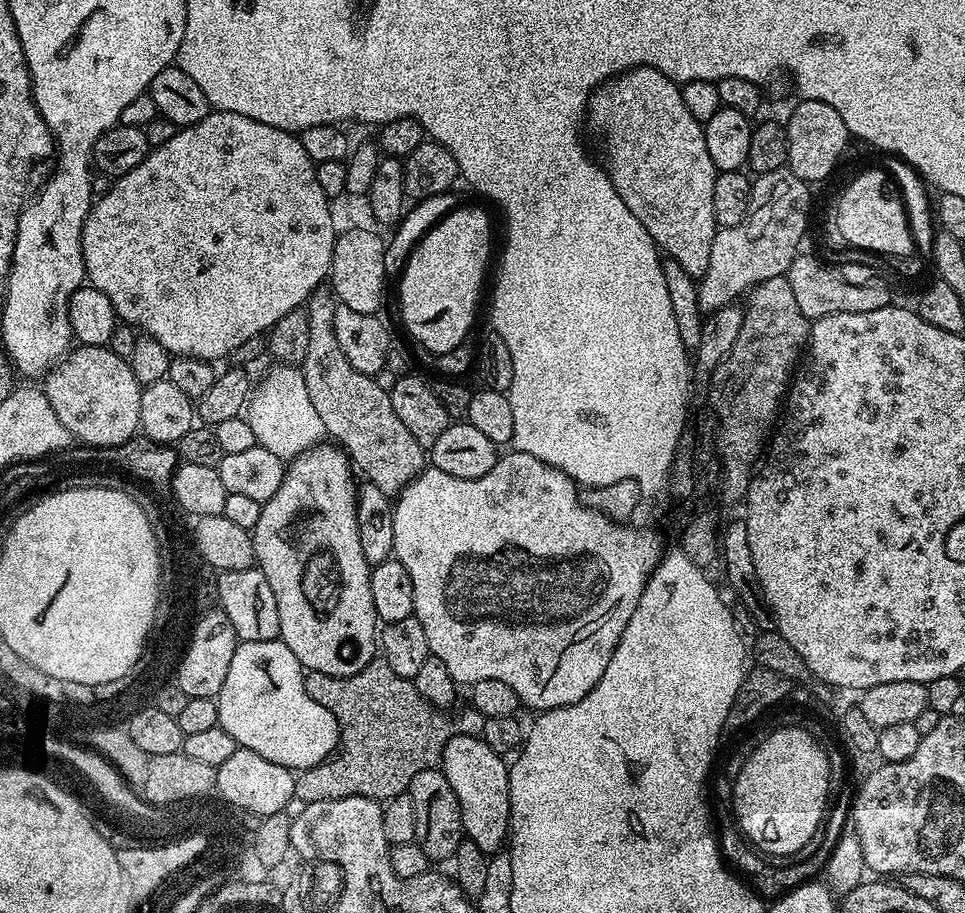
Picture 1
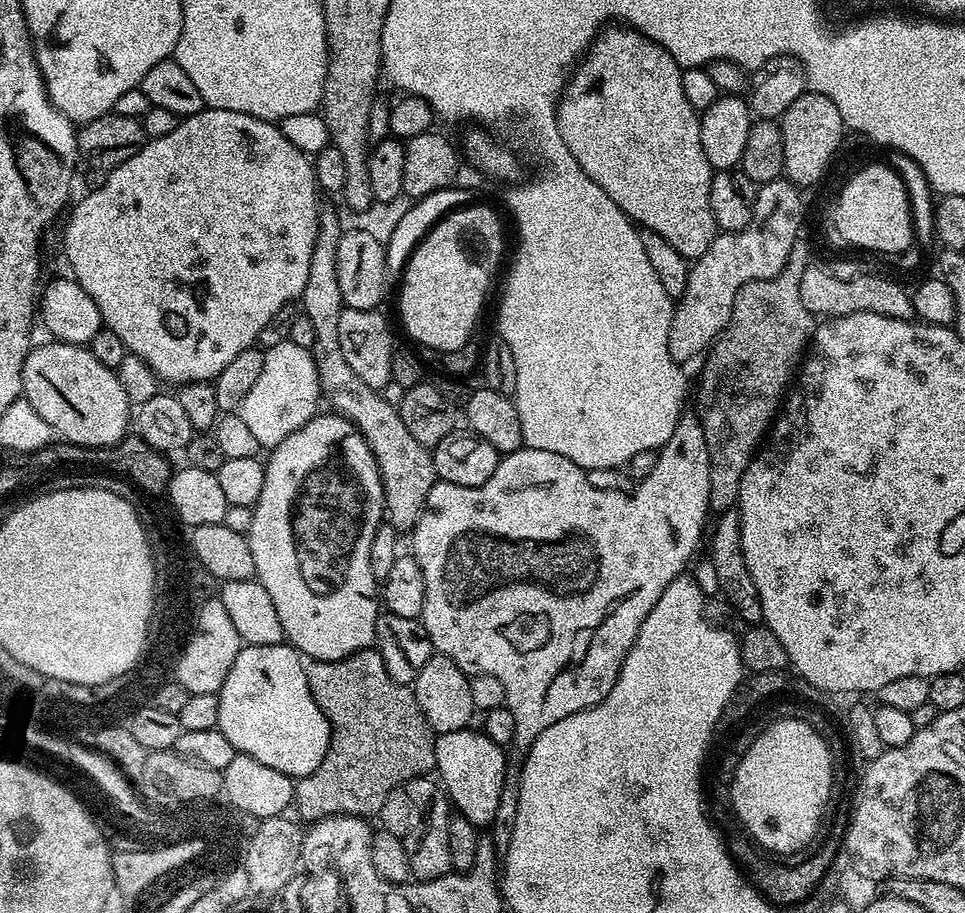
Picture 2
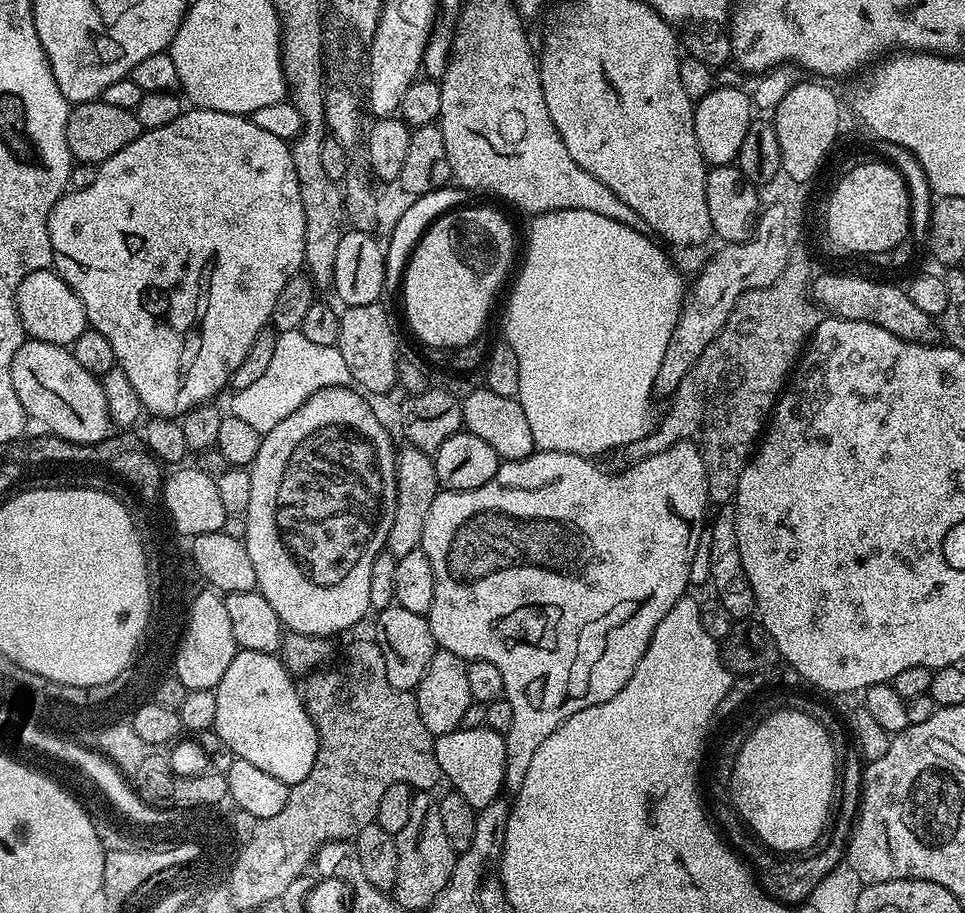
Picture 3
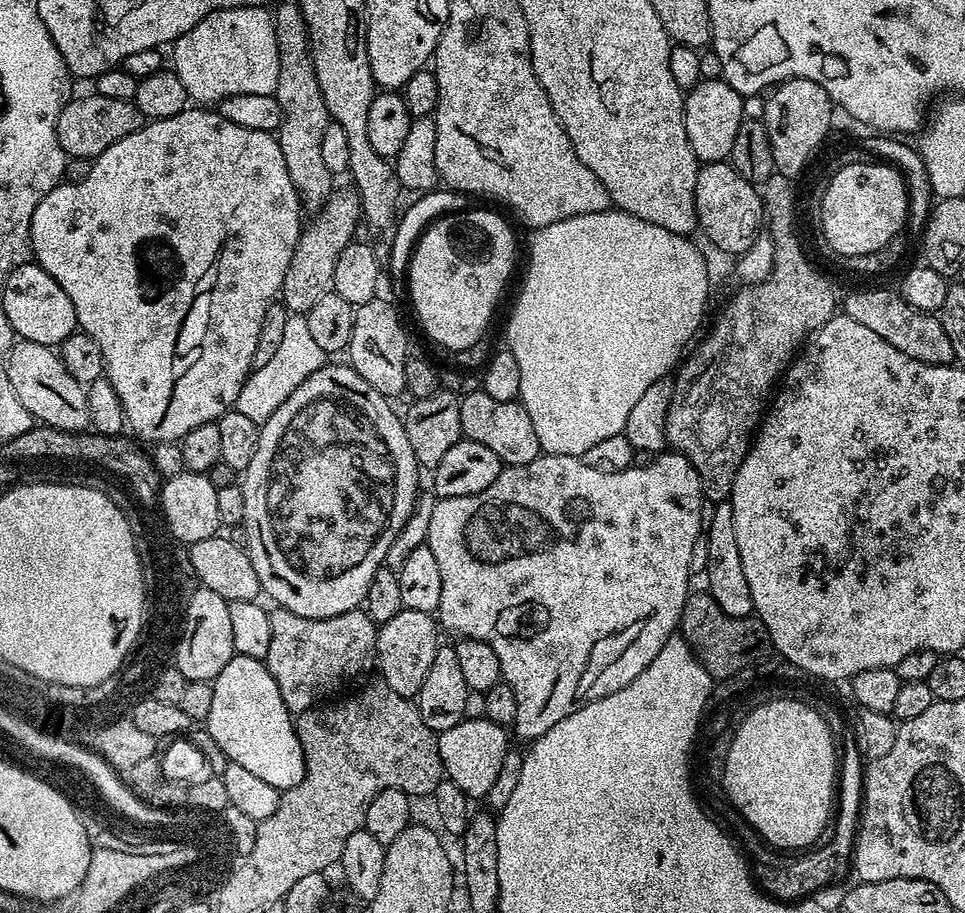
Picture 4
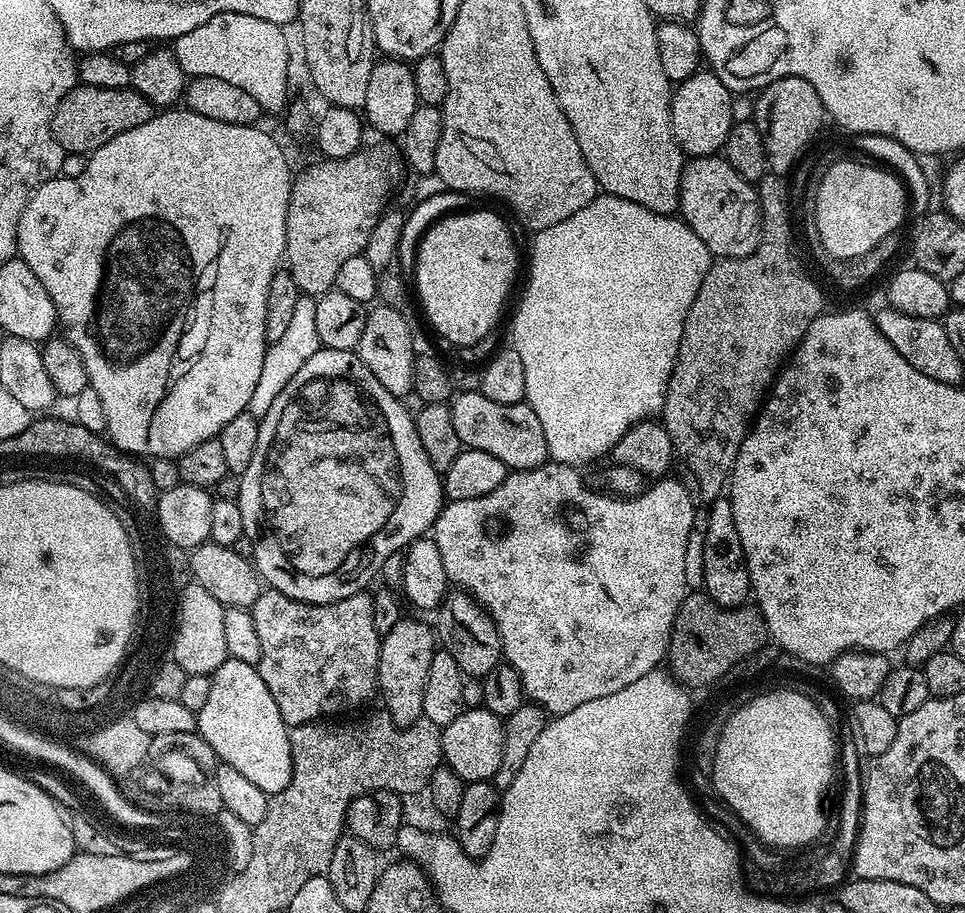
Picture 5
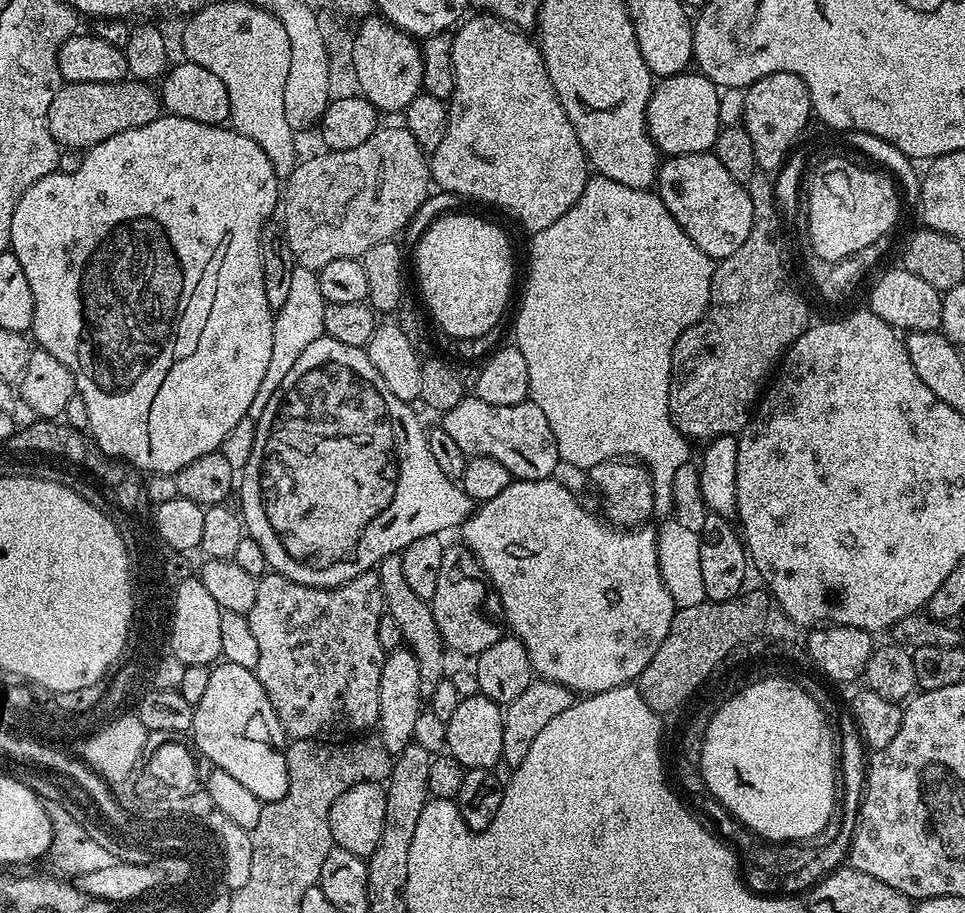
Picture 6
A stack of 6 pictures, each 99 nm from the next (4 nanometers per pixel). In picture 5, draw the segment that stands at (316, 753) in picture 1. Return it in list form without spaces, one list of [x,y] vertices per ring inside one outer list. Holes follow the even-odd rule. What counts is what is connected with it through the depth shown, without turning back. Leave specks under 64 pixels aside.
[[[227,659],[218,666],[218,670],[211,675],[212,685],[206,706],[198,713],[198,731],[210,746],[214,746],[217,761],[222,764],[234,766],[249,782],[254,782],[258,790],[267,792],[281,792],[292,777],[292,755],[290,754],[289,725],[284,723],[282,714],[278,714],[278,702],[270,698],[270,690],[266,682],[262,682],[260,669],[255,664],[238,662]]]

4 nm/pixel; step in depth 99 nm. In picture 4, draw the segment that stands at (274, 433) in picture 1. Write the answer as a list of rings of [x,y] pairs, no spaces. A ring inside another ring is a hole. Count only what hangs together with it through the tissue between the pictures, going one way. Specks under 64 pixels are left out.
[[[289,315],[278,351],[271,356],[270,362],[266,362],[266,366],[249,375],[236,399],[235,411],[246,414],[246,418],[251,418],[255,424],[265,424],[270,414],[274,414],[274,410],[278,410],[278,406],[282,406],[282,402],[286,402],[286,398],[290,398],[290,394],[294,394],[294,390],[298,390],[298,386],[302,386],[302,382],[306,382],[306,378],[324,367],[325,363],[326,354],[310,334],[307,315]]]

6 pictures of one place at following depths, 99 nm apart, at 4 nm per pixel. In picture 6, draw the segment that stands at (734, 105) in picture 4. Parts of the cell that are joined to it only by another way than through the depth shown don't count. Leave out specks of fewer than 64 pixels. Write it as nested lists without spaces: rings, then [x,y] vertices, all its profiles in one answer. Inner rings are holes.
[[[685,70],[676,76],[665,76],[653,87],[648,103],[648,133],[652,135],[652,141],[665,157],[711,152],[715,149],[716,139],[722,127],[720,95],[722,92],[717,84],[710,78],[701,76],[696,70]]]

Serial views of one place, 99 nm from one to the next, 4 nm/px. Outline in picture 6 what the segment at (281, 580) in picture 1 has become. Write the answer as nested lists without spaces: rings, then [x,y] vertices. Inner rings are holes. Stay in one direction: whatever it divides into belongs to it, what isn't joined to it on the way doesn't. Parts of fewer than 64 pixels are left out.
[[[322,335],[310,342],[306,350],[302,350],[298,362],[294,362],[290,374],[282,378],[282,386],[274,390],[274,398],[270,398],[266,410],[262,410],[259,420],[256,421],[254,454],[250,454],[250,462],[242,469],[238,480],[242,523],[247,535],[252,536],[262,546],[271,571],[280,572],[286,578],[306,586],[337,588],[339,584],[358,578],[363,572],[373,571],[387,556],[403,552],[406,546],[410,546],[410,542],[414,542],[414,538],[444,534],[447,528],[459,529],[472,515],[474,502],[459,483],[446,478],[438,467],[438,462],[434,462],[434,454],[430,454],[428,445],[428,432],[420,425],[420,420],[412,413],[412,408],[409,401],[399,400],[394,398],[394,394],[390,394],[390,389],[386,387],[386,382],[382,382],[378,370],[374,370],[374,362],[370,362],[365,349],[346,346],[346,342],[338,342]],[[276,536],[284,548],[276,548]]]

